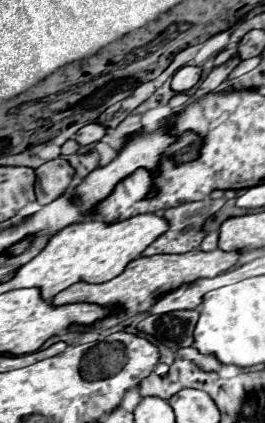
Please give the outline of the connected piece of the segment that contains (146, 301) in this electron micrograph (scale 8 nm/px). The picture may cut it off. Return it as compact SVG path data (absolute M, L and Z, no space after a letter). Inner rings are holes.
M214 249L210 253L204 251L188 251L182 255L152 255L152 257L138 257L134 259L124 273L120 273L118 277L106 281L106 283L76 283L68 289L64 289L62 293L58 293L52 303L54 305L68 305L68 303L78 303L78 301L90 301L90 303L98 303L98 305L116 305L120 303L124 307L124 315L122 321L148 311L156 297L172 291L176 287L180 287L182 283L192 283L200 277L216 277L228 269L232 269L236 265L236 261L240 259L242 253L226 253L222 249Z

